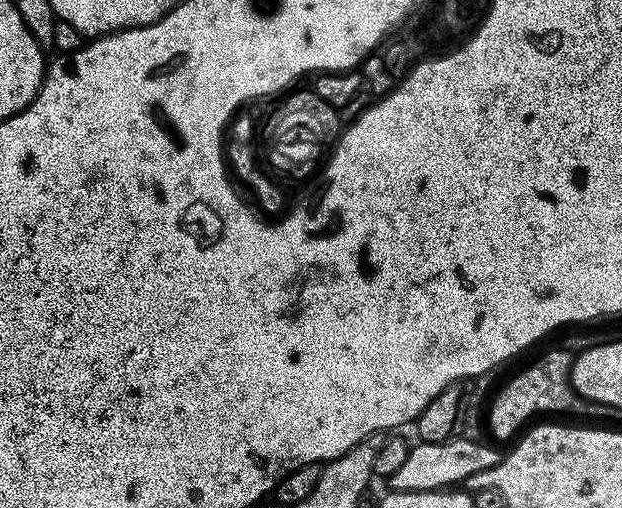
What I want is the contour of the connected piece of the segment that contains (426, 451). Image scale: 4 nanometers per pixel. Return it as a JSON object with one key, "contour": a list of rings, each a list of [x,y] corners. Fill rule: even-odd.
{"contour":[[[453,438],[443,440],[442,442],[416,442],[411,445],[406,454],[406,462],[402,462],[402,467],[394,470],[390,477],[390,488],[394,492],[438,492],[441,490],[451,489],[453,486],[463,485],[474,474],[482,474],[490,470],[500,460],[501,453],[495,452],[488,444],[483,444],[480,440],[459,440]]]}

